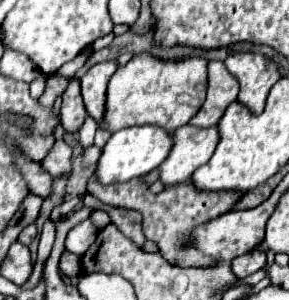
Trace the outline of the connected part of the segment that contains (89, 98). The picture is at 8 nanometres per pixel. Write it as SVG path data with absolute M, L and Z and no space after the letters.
M115 60L99 62L99 64L91 66L85 72L85 76L81 78L81 96L83 96L83 102L85 102L87 114L91 118L95 118L97 122L103 118L107 82L115 74L115 70L117 70L117 62Z

